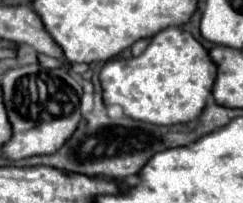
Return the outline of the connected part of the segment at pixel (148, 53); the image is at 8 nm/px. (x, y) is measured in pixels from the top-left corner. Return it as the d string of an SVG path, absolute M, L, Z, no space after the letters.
M171 26L155 34L141 56L109 60L99 78L105 104L119 104L133 120L169 126L201 116L213 92L213 80L217 80L217 64L209 60L209 50L185 28Z

